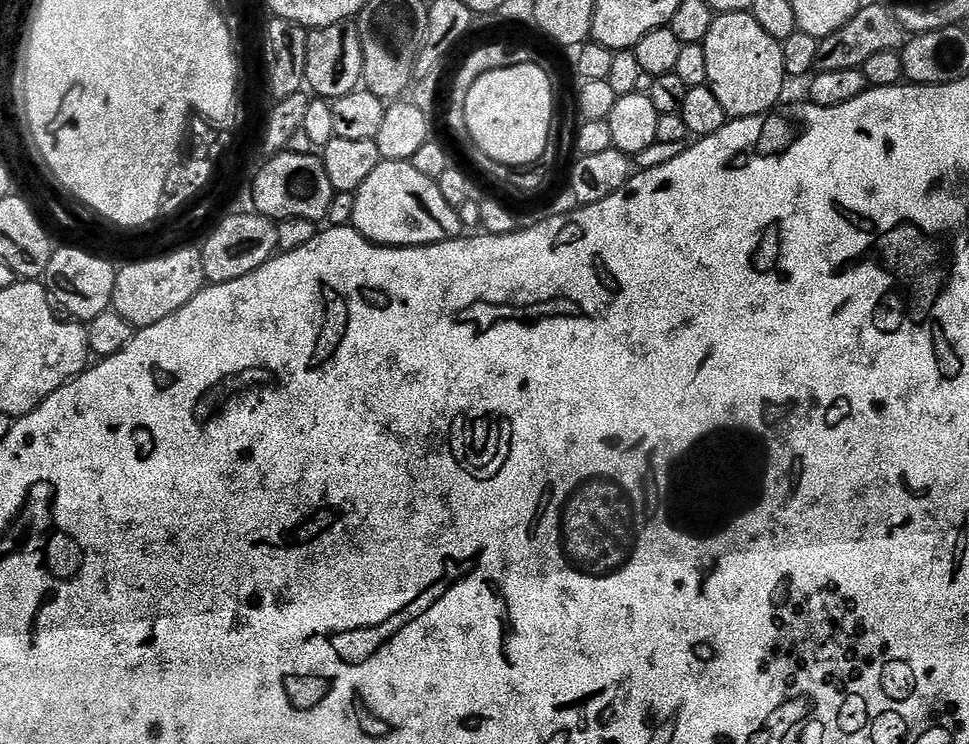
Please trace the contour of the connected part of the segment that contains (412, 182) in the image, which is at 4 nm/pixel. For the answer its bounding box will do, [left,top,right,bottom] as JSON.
[351,160,461,248]

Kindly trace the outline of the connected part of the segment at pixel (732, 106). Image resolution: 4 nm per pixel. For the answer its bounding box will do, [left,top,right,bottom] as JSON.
[703,12,786,120]

